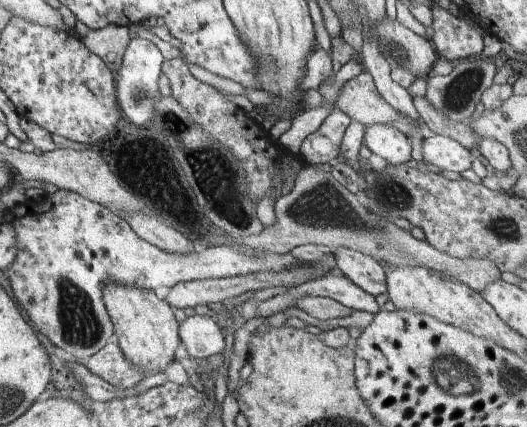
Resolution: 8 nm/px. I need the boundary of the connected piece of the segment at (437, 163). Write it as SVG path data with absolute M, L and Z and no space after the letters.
M428 133L421 146L423 159L441 171L461 174L471 168L474 160L468 149L448 136Z

